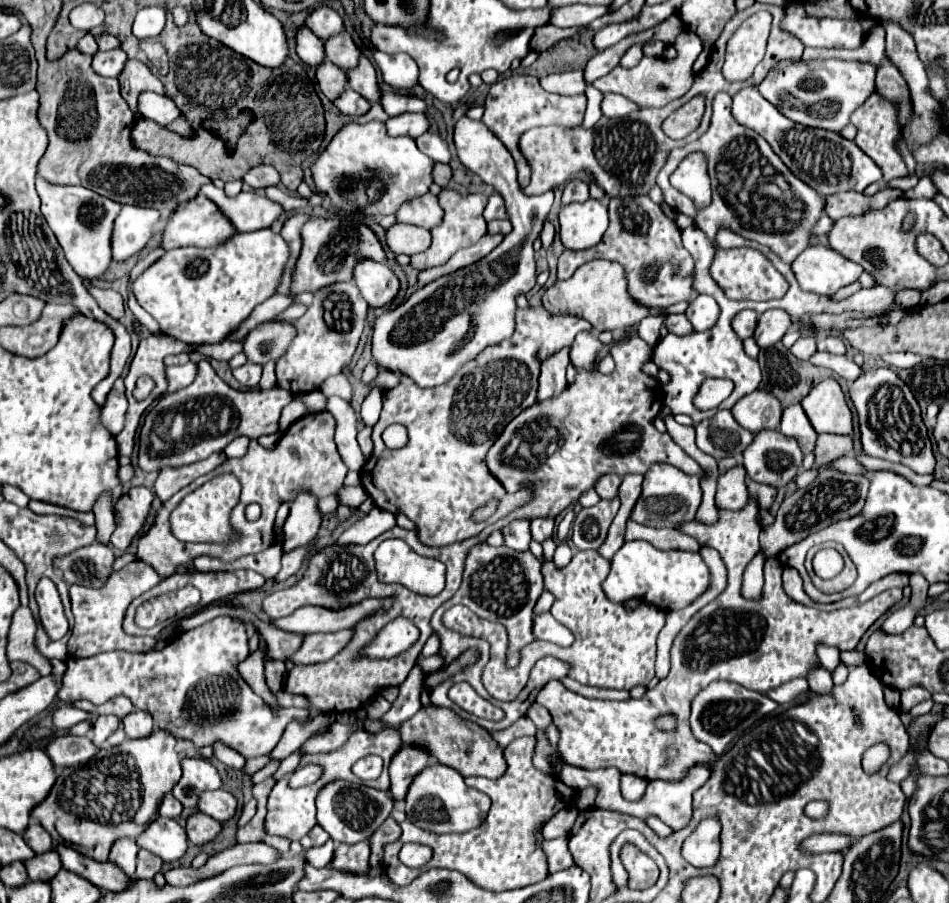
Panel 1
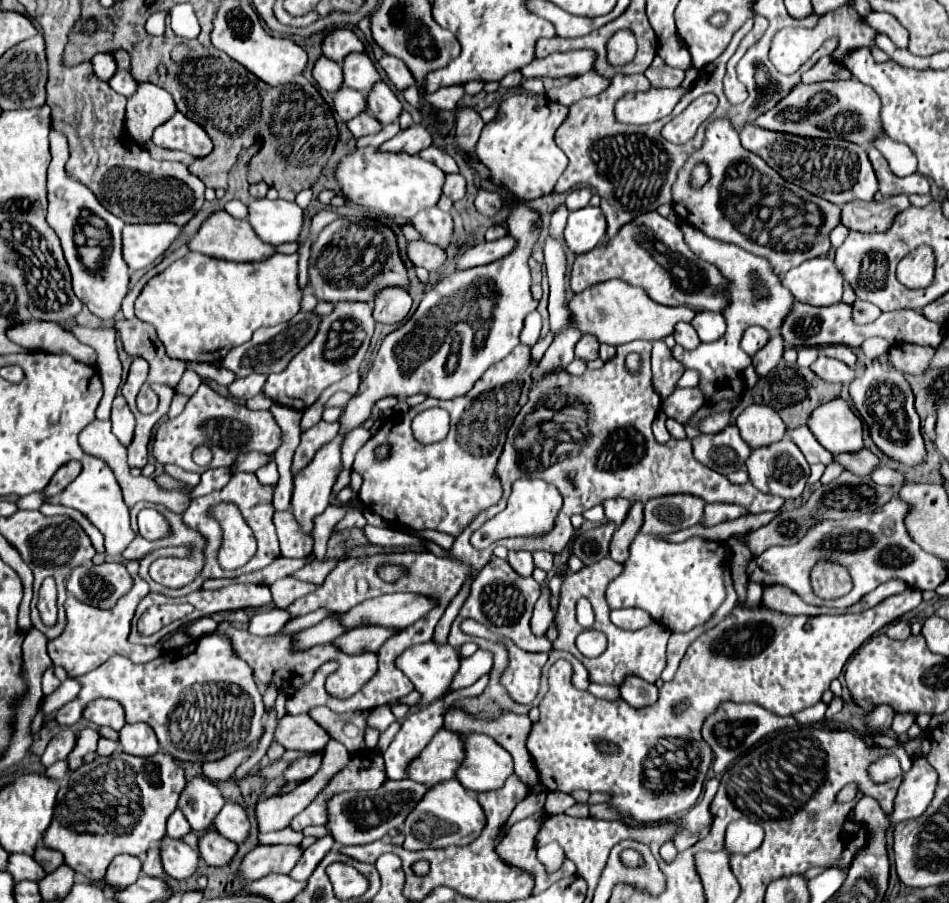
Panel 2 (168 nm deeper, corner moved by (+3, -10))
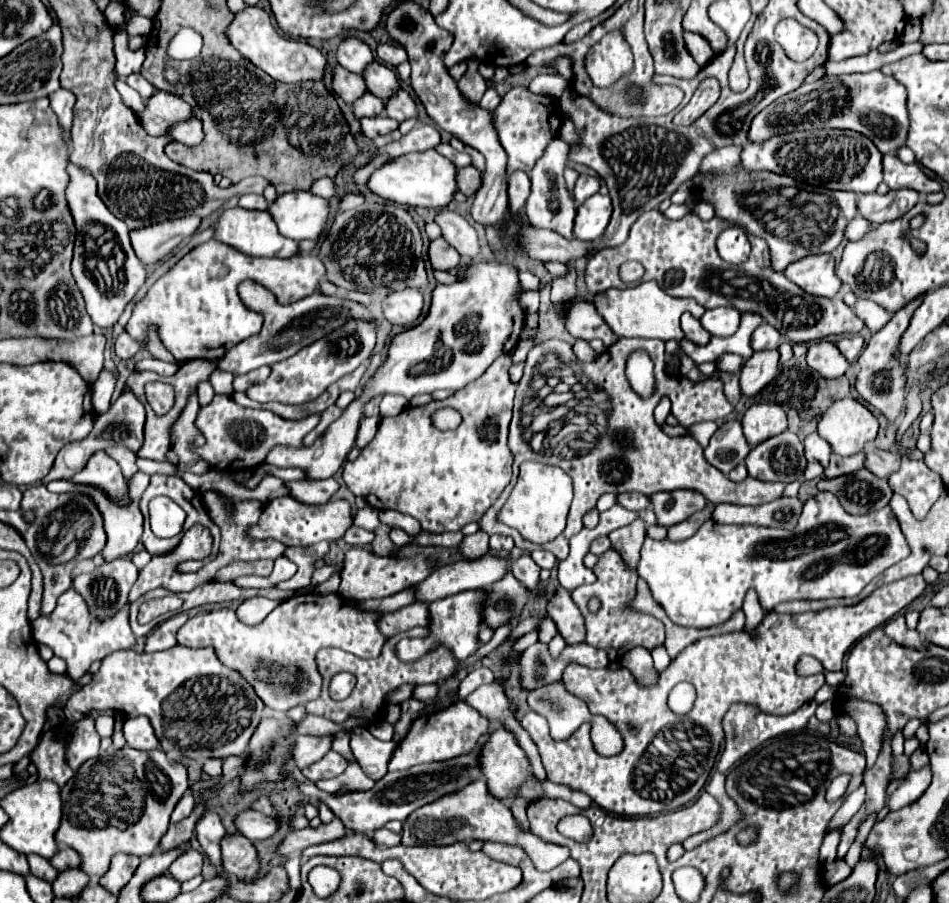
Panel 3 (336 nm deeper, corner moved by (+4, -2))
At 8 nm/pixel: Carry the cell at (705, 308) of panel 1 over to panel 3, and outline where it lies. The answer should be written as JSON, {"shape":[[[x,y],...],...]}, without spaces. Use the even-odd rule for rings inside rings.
{"shape":[[[716,307],[708,309],[700,319],[702,327],[716,337],[730,337],[740,325],[740,313],[734,307]]]}

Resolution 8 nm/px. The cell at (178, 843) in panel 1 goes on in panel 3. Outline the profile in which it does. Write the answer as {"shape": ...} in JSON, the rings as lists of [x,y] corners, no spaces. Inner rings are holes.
{"shape":[[[188,849],[188,851],[184,851],[184,853],[170,865],[168,871],[170,871],[170,875],[174,875],[176,881],[184,883],[184,881],[200,875],[202,863],[204,863],[202,853],[198,853],[196,849]]]}

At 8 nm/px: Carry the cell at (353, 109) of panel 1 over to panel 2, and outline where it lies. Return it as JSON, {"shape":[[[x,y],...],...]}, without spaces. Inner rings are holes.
{"shape":[[[363,111],[359,113],[355,119],[347,121],[347,127],[349,131],[355,135],[355,137],[363,137],[363,135],[371,135],[371,133],[377,133],[381,131],[381,125],[375,117],[369,115],[369,111]]]}

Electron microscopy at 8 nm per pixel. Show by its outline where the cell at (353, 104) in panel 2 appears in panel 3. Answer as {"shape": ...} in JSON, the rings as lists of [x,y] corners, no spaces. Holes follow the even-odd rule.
{"shape":[[[366,93],[364,97],[360,97],[360,99],[354,103],[352,109],[354,109],[354,115],[356,115],[356,117],[376,117],[376,115],[384,113],[386,101],[384,101],[384,99],[378,99],[376,95]]]}

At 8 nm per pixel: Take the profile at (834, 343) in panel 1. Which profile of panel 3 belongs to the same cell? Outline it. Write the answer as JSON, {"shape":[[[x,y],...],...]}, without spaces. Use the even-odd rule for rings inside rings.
{"shape":[[[844,335],[836,345],[842,351],[842,355],[852,363],[852,361],[858,359],[858,355],[864,347],[864,339],[860,335]]]}

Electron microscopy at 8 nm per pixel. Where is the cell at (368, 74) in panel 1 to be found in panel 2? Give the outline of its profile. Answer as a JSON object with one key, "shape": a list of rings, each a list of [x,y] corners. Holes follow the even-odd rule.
{"shape":[[[383,81],[375,83],[375,87],[369,91],[367,107],[381,125],[395,121],[401,113],[401,103],[399,103],[397,95]]]}

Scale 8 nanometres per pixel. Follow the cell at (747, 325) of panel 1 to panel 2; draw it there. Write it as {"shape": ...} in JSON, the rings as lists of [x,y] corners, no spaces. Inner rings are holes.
{"shape":[[[749,327],[745,333],[743,333],[743,339],[741,339],[741,347],[747,355],[755,355],[755,351],[759,351],[769,339],[769,333],[763,329],[763,327]]]}

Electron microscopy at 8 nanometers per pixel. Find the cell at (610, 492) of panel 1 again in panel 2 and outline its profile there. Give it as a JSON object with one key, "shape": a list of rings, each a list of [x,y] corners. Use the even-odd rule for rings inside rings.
{"shape":[[[619,497],[619,499],[607,499],[607,501],[603,503],[603,507],[605,507],[605,517],[611,519],[611,521],[615,521],[617,527],[619,527],[619,525],[623,523],[629,507],[631,507],[631,501],[621,499],[621,497]]]}

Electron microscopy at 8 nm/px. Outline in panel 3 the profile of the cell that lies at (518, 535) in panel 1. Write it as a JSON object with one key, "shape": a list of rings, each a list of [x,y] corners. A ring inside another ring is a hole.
{"shape":[[[520,555],[520,557],[514,559],[510,565],[512,565],[514,577],[516,577],[528,591],[532,591],[532,589],[540,583],[540,567],[532,561],[530,555]]]}

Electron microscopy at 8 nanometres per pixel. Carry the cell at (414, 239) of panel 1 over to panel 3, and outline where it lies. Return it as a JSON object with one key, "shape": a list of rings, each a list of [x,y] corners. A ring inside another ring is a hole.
{"shape":[[[434,239],[430,243],[428,255],[430,255],[432,267],[438,271],[450,271],[450,269],[458,267],[458,263],[460,263],[458,251],[454,247],[450,247],[444,239]]]}

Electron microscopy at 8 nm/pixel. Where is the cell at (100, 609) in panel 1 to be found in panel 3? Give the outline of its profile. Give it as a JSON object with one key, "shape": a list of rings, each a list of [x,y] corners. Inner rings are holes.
{"shape":[[[68,589],[58,597],[58,605],[50,615],[40,615],[36,621],[32,621],[32,635],[36,643],[50,647],[56,657],[66,659],[66,673],[74,681],[78,681],[94,661],[104,659],[118,649],[130,649],[136,643],[136,637],[128,625],[128,609],[122,609],[106,621],[98,621],[88,611],[86,601],[74,589]]]}

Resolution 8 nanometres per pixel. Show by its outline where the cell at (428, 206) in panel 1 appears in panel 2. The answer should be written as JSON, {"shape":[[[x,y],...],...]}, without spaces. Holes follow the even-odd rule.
{"shape":[[[429,207],[427,211],[419,211],[409,223],[421,233],[421,239],[443,249],[449,247],[453,237],[453,219],[449,213],[443,213],[439,207]]]}

